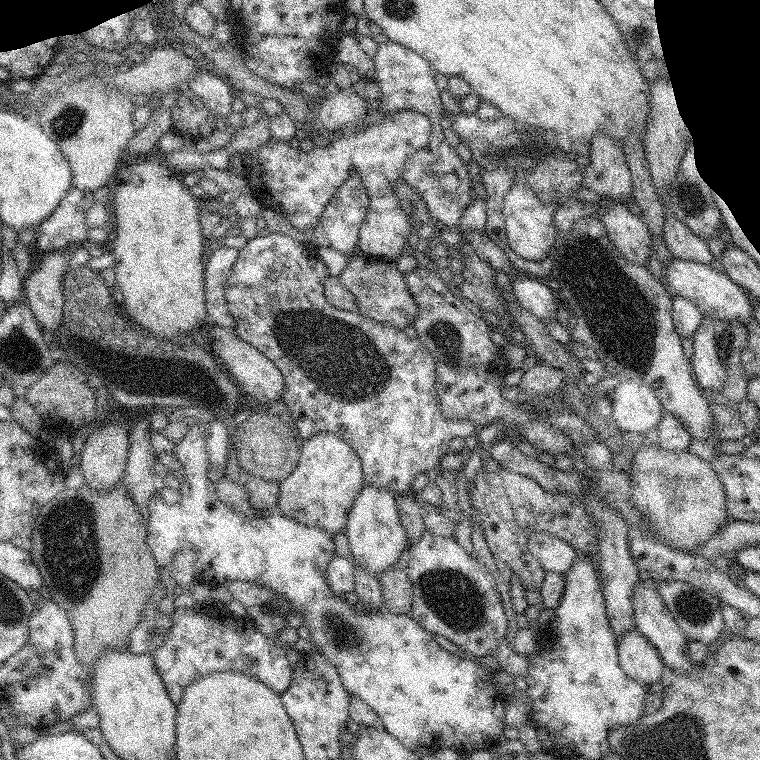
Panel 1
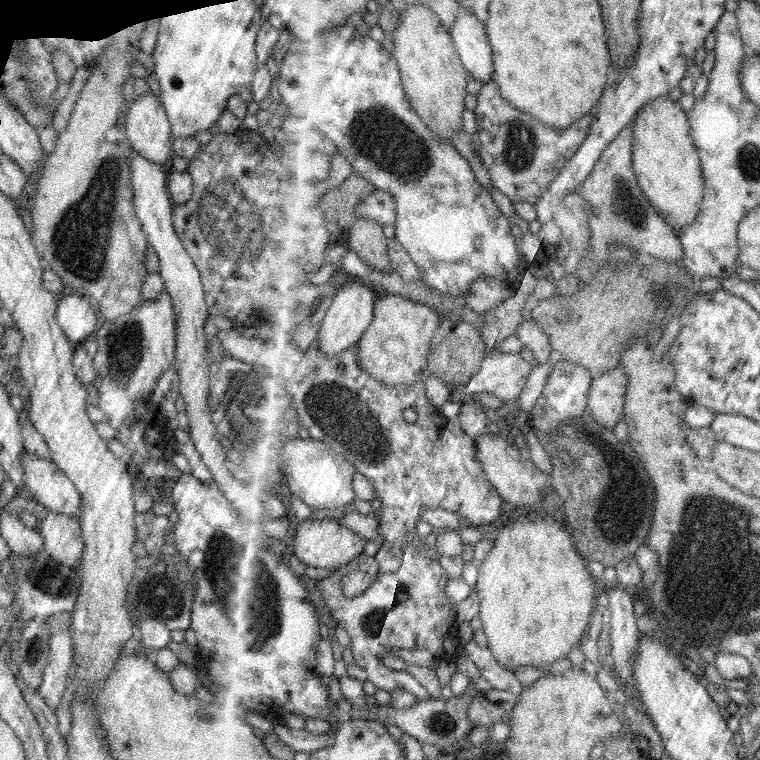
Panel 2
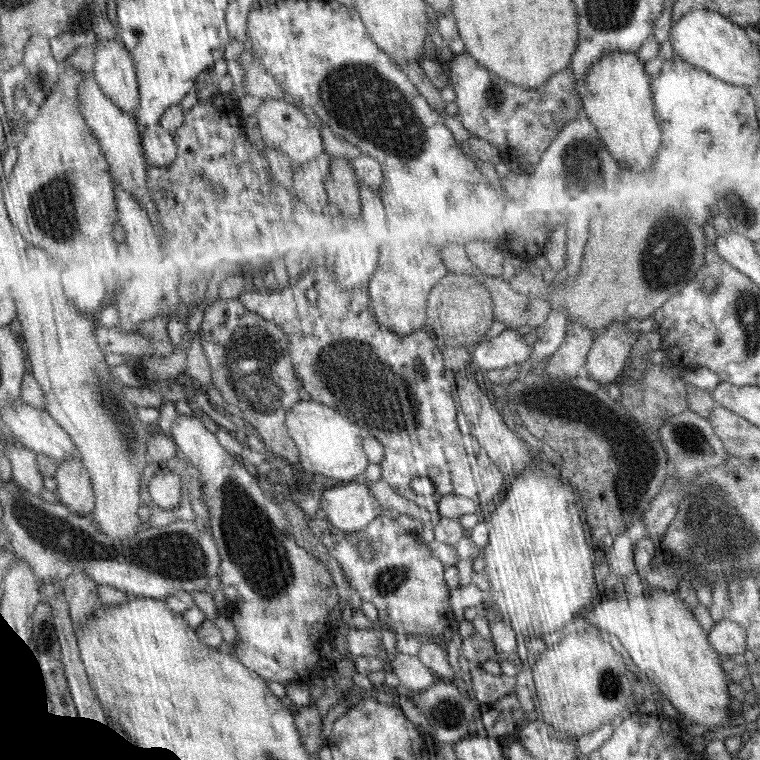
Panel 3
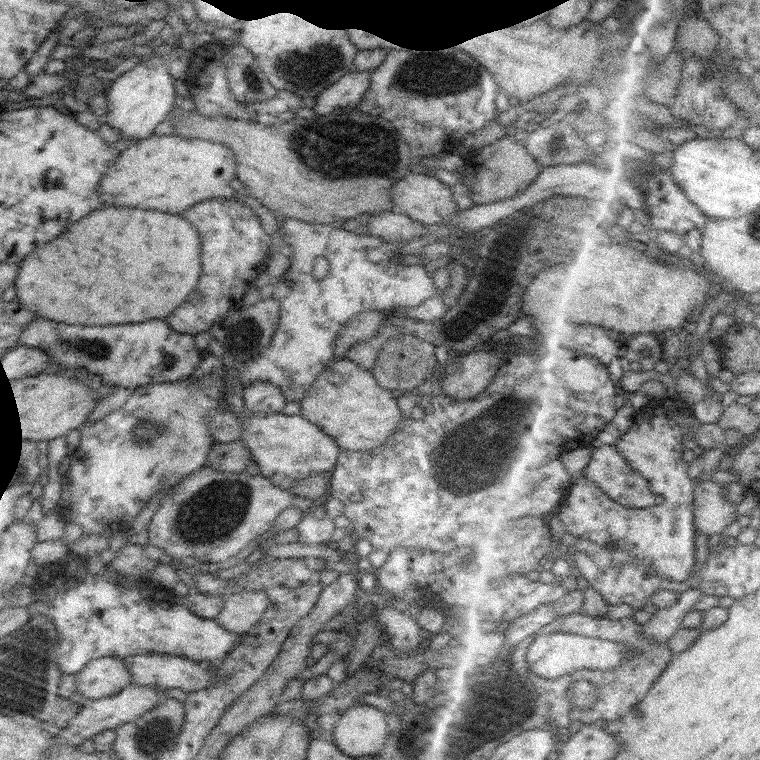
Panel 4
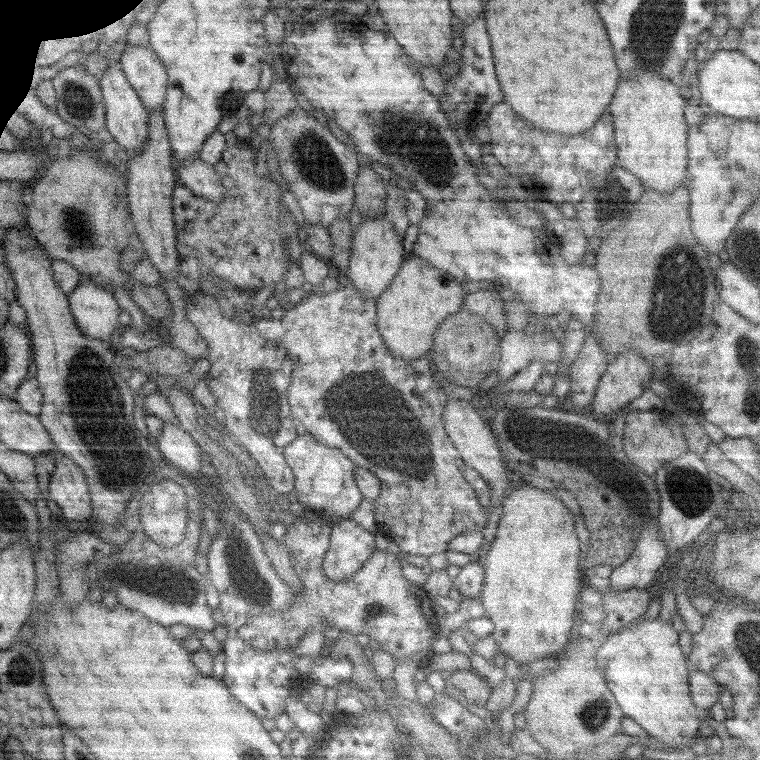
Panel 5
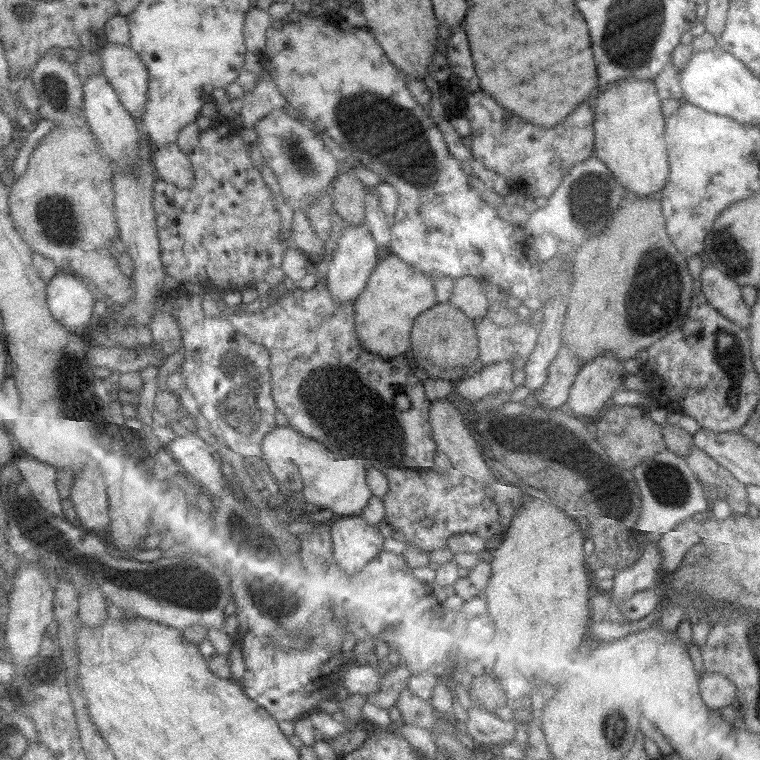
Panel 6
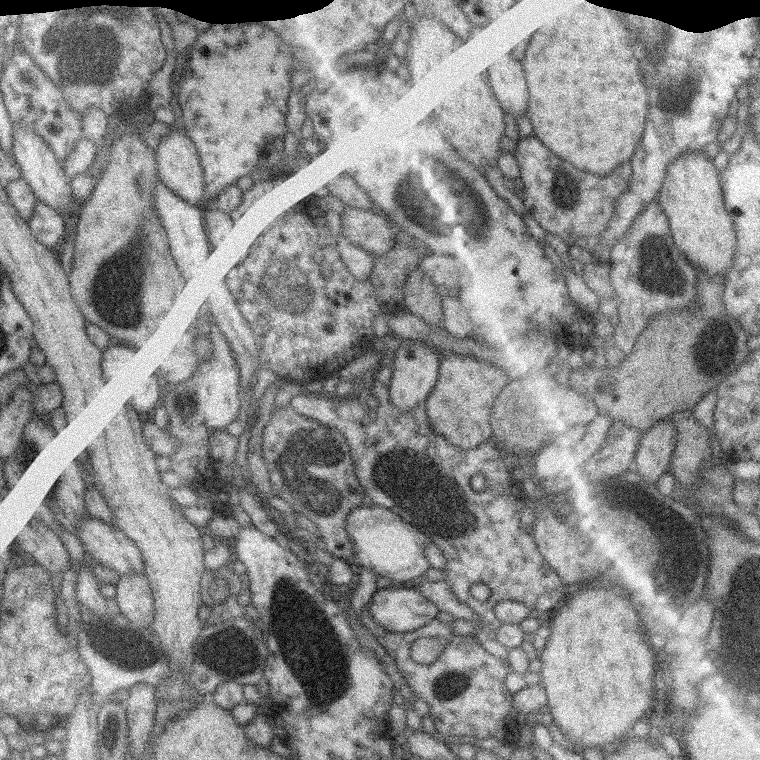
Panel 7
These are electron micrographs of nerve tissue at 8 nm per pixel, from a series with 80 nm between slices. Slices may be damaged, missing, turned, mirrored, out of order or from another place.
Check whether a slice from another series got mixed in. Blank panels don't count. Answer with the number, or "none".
none

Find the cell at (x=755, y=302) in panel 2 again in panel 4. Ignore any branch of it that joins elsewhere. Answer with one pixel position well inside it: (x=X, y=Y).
(x=347, y=93)

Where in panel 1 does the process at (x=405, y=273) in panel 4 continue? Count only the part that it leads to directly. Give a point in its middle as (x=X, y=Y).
(x=425, y=695)

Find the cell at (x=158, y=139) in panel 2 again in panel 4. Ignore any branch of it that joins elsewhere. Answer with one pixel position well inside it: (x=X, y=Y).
(x=103, y=677)

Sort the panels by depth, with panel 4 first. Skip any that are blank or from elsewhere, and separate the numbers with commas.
4, 1, 5, 6, 3, 7, 2

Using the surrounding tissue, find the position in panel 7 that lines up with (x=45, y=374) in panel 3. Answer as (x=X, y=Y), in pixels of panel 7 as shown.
(x=106, y=479)

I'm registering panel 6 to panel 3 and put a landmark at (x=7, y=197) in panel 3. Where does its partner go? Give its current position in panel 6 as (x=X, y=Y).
(x=14, y=204)

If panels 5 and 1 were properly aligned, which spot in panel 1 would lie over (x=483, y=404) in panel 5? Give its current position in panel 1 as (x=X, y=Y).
(x=240, y=397)

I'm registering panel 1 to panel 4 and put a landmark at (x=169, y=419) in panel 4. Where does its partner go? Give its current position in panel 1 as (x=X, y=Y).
(x=376, y=663)

